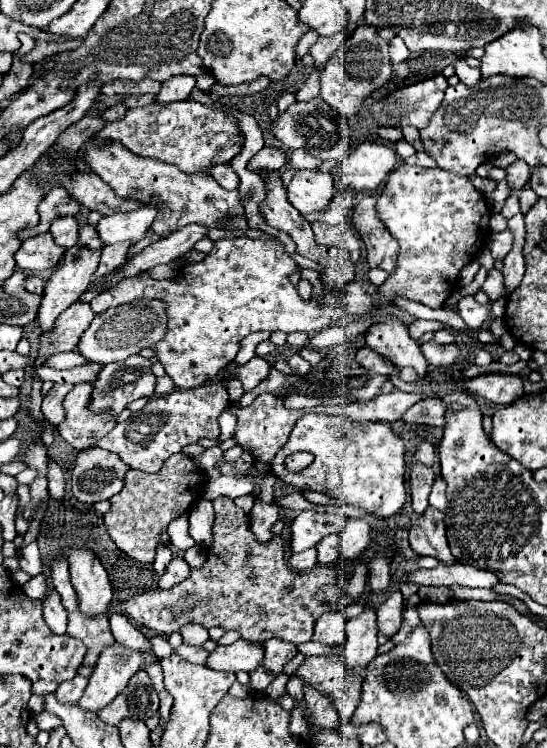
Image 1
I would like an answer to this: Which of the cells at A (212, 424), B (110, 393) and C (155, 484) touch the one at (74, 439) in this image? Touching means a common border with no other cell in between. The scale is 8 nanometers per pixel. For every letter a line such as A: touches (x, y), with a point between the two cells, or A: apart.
A: touches (106, 433)
B: touches (89, 406)
C: apart

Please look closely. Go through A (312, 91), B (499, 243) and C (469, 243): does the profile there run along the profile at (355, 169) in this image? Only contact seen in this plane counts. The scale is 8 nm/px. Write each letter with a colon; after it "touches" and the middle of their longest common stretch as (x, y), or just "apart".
A: apart
B: apart
C: touches (389, 174)

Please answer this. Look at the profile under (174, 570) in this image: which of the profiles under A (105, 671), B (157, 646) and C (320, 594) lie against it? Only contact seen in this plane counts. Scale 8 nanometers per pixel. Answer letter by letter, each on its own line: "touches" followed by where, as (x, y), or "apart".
A: apart
B: apart
C: touches (177, 584)

